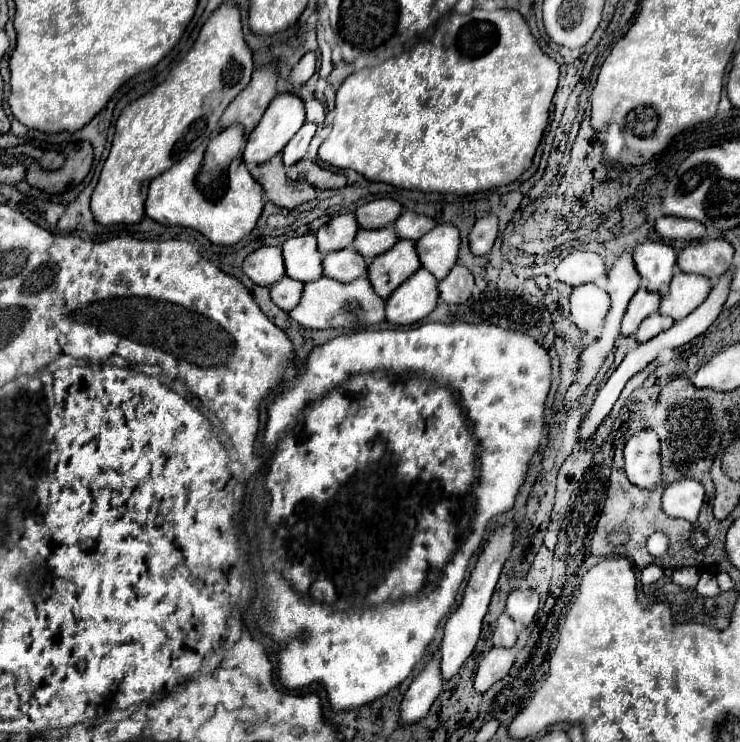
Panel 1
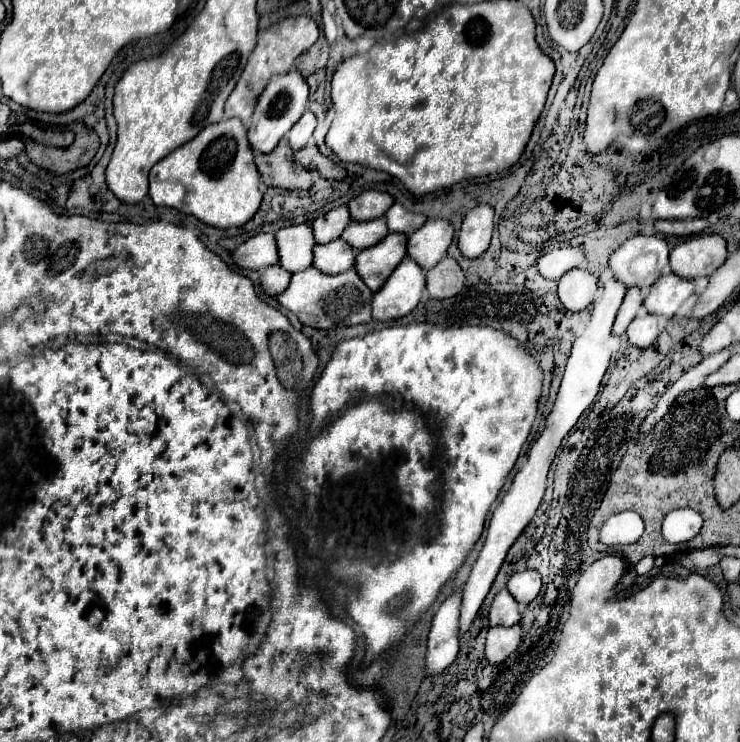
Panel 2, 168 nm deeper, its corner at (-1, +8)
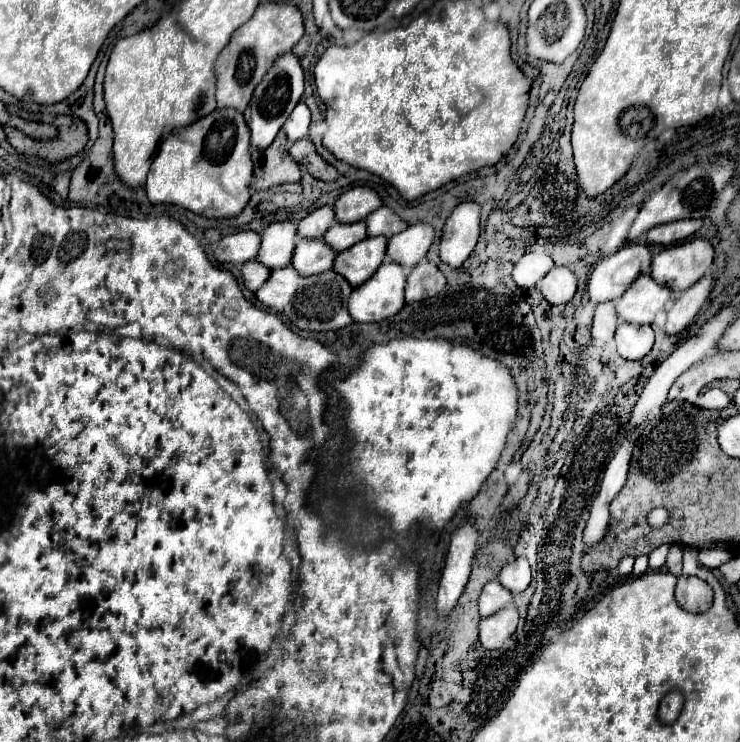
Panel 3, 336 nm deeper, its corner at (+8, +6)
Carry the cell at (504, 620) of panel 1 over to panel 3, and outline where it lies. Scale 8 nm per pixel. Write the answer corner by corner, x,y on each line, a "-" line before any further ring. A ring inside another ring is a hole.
496,579
488,581
480,593
478,605
480,605
480,615
482,617
490,617
496,611
500,611
502,607
506,607
512,601
512,593
508,589
504,589

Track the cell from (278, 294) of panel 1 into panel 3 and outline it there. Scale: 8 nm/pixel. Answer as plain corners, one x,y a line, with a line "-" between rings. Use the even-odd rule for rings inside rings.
248,261
246,265
242,265
242,277
244,277
244,287
250,291
256,291
270,275
270,269
266,269
266,265
262,265
260,261

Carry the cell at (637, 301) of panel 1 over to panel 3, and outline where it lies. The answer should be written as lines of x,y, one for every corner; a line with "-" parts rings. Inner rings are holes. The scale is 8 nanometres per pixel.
606,301
596,305
594,311
594,323
592,323
592,339
594,343
608,343
612,341
616,331
616,311
614,311
614,301

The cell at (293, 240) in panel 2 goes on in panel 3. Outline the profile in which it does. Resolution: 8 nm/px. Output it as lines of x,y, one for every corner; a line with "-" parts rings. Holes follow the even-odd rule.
276,221
264,229
256,259
268,269
278,269
290,263
294,247
296,247
296,225
292,221

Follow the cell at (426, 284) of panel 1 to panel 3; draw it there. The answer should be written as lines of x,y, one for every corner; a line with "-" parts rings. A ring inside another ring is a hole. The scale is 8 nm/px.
384,261
376,273
350,293
348,311
354,321
374,323
390,315
396,315
404,307
404,285
406,269
394,265
394,261

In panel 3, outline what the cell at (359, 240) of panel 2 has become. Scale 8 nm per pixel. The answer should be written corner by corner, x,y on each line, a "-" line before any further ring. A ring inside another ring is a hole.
356,221
356,223
350,223
350,225
334,223
324,233
326,245
330,245
336,253
350,249
354,243
358,243
362,239
366,239
366,223
364,221

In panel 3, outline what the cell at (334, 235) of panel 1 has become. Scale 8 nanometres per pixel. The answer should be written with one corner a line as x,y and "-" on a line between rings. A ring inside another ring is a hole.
330,205
318,207
312,213
308,213
304,219
298,221
298,237
316,239
326,233
326,229
334,223
334,209

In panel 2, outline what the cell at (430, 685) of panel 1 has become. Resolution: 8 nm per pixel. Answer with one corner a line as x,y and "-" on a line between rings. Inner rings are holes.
455,591
451,597
443,601
443,605
433,617
425,655
427,677
443,673
459,653
459,639
457,639
459,605
461,605
461,591

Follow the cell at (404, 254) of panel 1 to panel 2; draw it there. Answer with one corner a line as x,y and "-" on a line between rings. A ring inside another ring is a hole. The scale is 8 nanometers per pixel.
389,233
381,243
375,247
363,249
357,259
355,267
367,287
375,293
383,283
389,279
391,271
395,271
397,263
407,257
407,235

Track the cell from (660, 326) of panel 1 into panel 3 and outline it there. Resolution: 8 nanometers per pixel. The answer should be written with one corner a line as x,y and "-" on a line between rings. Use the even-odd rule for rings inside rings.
622,323
616,329
616,345
618,353
624,359
642,359
650,353
654,345
654,331
650,325
634,325

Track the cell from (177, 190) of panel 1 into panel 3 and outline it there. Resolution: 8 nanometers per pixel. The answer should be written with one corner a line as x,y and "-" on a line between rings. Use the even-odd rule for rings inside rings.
214,109
214,113
208,113
196,123
182,129
174,129
162,141
152,161
144,187
146,187
150,203
180,205
204,217
236,217
250,201
252,173
254,173
254,167
250,159
250,129
244,121
244,115
234,109

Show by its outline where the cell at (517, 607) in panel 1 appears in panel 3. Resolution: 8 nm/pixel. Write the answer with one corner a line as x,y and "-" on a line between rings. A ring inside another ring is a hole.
516,557
512,563
506,563
498,573
498,581
512,593
522,593
530,583
530,565
526,557

